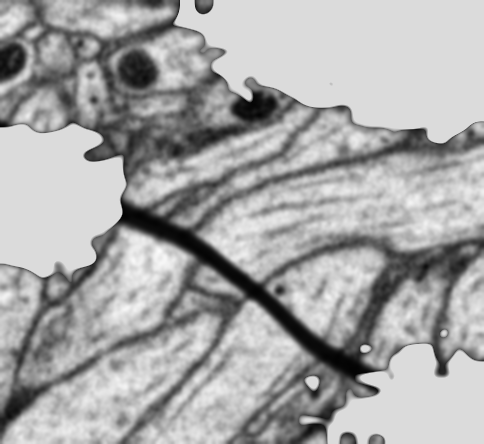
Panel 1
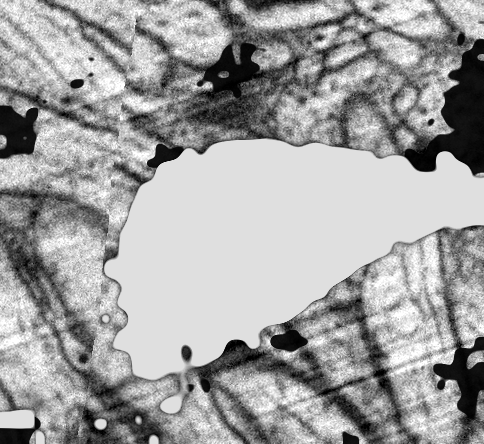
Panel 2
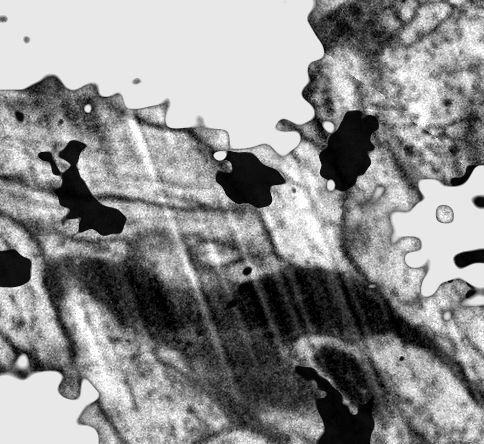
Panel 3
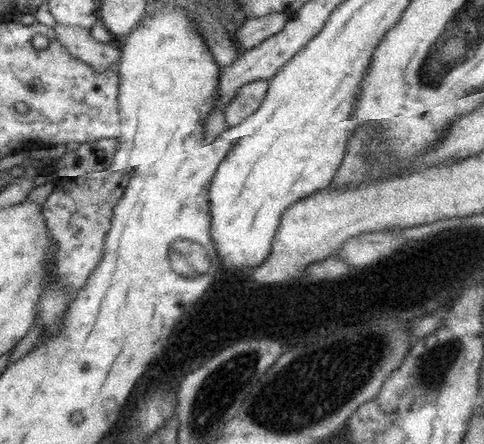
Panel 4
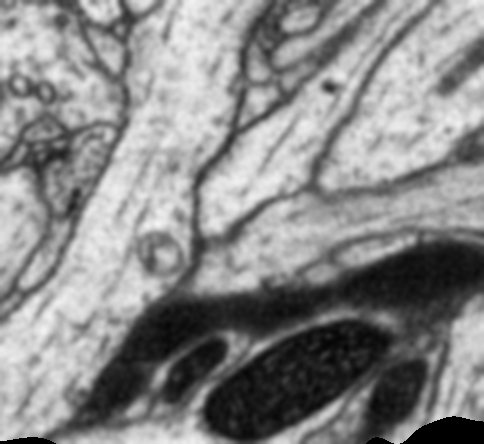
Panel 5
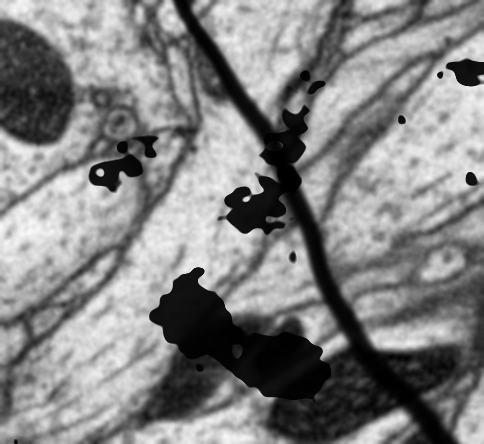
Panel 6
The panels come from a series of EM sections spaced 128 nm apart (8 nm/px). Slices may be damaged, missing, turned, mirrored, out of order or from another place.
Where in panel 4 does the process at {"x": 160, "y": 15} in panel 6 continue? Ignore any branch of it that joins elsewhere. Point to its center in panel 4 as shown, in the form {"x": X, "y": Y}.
{"x": 76, "y": 6}

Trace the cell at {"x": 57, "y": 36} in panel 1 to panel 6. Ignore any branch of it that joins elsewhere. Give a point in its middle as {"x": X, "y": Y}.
{"x": 177, "y": 60}

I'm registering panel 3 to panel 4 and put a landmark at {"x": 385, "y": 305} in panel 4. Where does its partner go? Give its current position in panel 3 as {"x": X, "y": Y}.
{"x": 174, "y": 319}

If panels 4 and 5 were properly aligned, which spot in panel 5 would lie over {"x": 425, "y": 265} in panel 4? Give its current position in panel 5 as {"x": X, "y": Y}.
{"x": 396, "y": 279}

